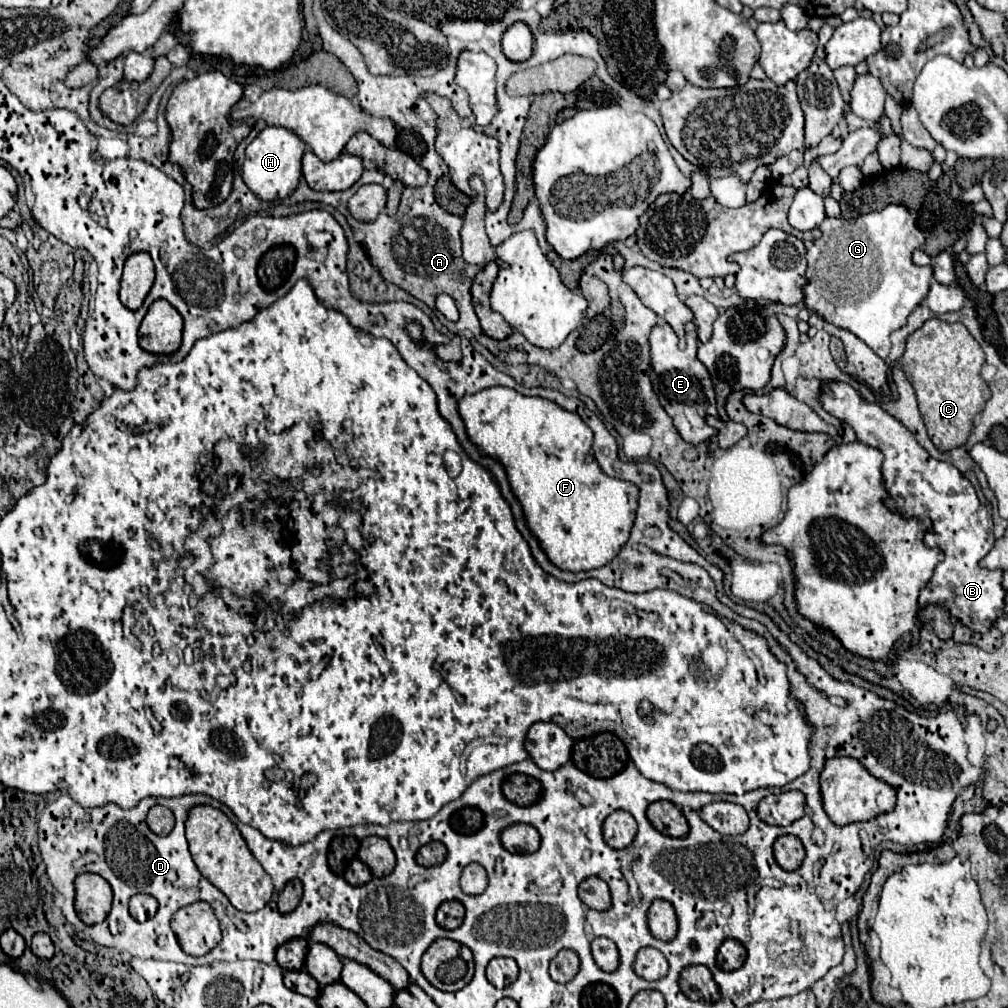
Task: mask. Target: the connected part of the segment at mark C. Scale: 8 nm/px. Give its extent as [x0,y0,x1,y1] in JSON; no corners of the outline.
[897,318,991,452]

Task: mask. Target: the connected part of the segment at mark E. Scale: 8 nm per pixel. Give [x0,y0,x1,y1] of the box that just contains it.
[649,322,717,444]

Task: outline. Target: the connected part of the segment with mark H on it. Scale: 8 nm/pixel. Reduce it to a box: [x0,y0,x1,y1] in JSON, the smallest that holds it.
[243,126,305,200]

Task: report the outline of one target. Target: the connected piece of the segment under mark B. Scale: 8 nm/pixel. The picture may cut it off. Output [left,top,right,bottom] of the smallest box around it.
[819,382,1005,632]

